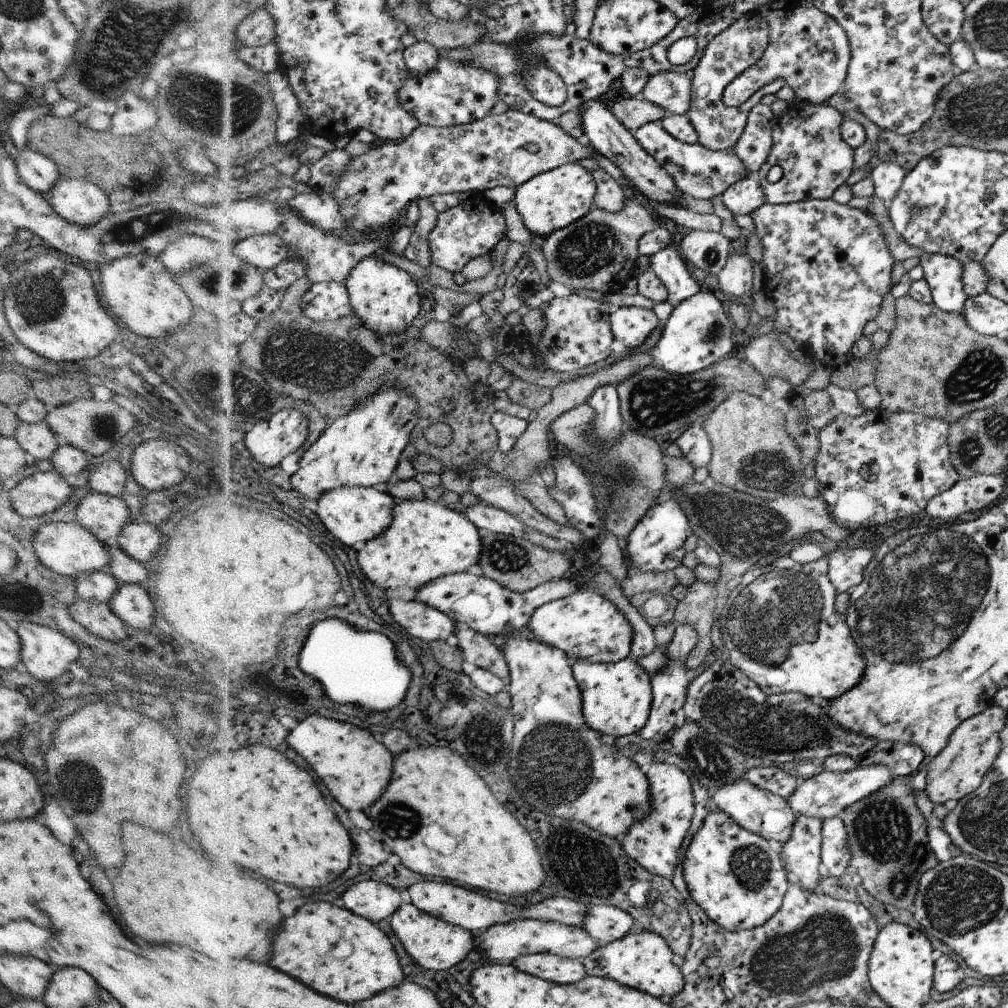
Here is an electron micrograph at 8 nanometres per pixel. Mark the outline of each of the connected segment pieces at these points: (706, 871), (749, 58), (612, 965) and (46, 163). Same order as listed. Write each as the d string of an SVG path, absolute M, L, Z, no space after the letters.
M724 810L708 812L700 830L694 834L682 868L685 881L689 885L692 900L705 909L710 920L730 930L746 930L756 928L772 918L784 903L784 896L788 894L788 880L784 874L784 866L780 862L778 852L770 848L765 838L742 828L741 825L728 816Z
M755 9L743 14L740 20L719 32L706 45L696 68L692 70L690 108L686 112L698 135L698 143L713 151L732 150L748 126L748 116L752 108L756 107L766 94L775 94L784 87L782 83L768 84L754 92L742 106L729 106L724 101L725 88L737 79L737 75L760 62L768 48L769 40L770 24L758 14L758 9Z
M632 930L620 940L607 945L600 945L590 956L582 959L586 975L612 979L650 996L677 995L685 986L685 977L675 961L673 949L669 947L665 937L654 931Z
M28 147L23 152L17 153L16 157L16 170L18 176L22 178L22 184L48 198L52 186L62 180L56 163Z

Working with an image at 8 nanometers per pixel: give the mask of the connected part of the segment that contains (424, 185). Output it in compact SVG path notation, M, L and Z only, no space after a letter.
M508 109L502 114L491 114L474 123L455 127L436 127L422 125L404 142L376 143L366 154L351 158L350 168L346 170L344 180L334 190L334 196L340 200L342 212L348 220L348 229L354 233L370 234L382 230L400 220L402 212L414 200L432 198L442 194L456 194L485 191L496 186L505 186L516 190L533 176L555 169L561 164L592 158L597 150L583 139L570 136L557 122L547 121L518 110Z

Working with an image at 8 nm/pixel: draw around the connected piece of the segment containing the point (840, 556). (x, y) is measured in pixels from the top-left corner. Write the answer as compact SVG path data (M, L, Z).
M842 548L828 556L830 582L837 594L850 592L864 580L864 569L872 560L872 550L868 548Z

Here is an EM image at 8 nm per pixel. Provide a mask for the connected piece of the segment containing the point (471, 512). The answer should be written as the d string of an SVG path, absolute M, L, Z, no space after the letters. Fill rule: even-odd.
M476 503L474 506L468 506L465 513L482 530L520 539L524 539L524 534L526 534L526 526L518 520L516 515L510 516L508 512L488 506L486 503Z

